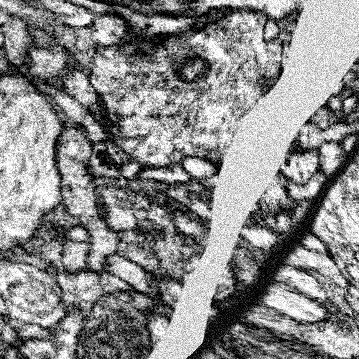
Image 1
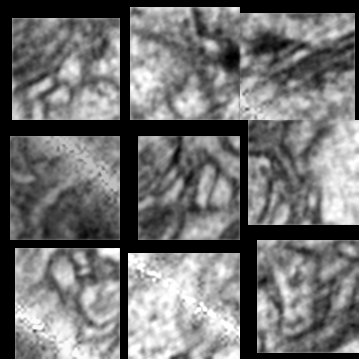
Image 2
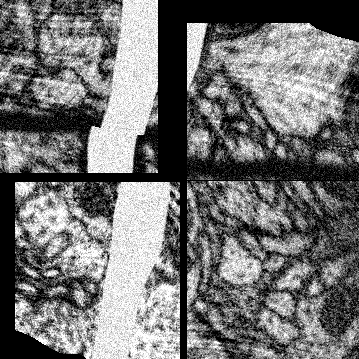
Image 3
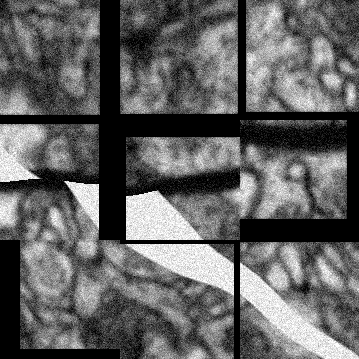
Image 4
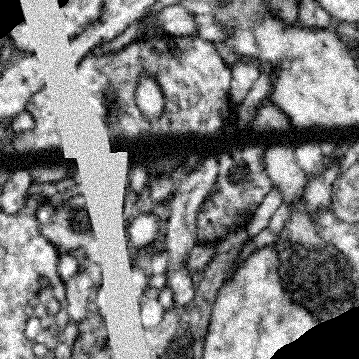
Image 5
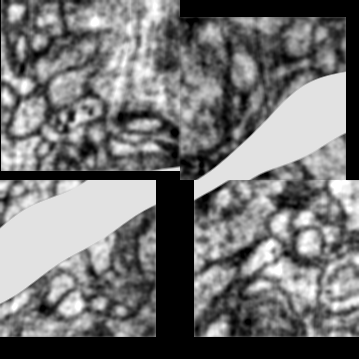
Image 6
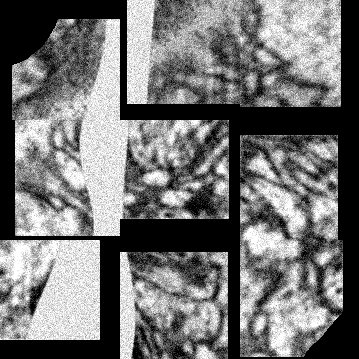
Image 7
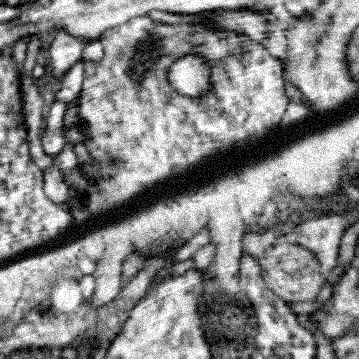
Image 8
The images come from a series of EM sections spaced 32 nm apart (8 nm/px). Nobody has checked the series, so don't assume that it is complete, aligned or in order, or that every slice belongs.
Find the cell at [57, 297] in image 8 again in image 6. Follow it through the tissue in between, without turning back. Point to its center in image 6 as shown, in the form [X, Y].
[73, 303]

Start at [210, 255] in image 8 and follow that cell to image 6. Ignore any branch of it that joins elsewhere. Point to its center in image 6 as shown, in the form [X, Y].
[301, 280]

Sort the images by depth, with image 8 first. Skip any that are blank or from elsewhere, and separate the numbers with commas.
8, 5, 1, 6, 4, 2, 7, 3

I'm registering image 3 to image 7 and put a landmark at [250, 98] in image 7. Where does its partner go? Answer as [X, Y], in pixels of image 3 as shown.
[217, 125]

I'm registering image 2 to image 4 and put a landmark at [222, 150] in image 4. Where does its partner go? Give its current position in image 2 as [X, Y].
[267, 17]

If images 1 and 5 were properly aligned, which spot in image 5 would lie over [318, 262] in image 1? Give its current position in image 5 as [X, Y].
[80, 285]

